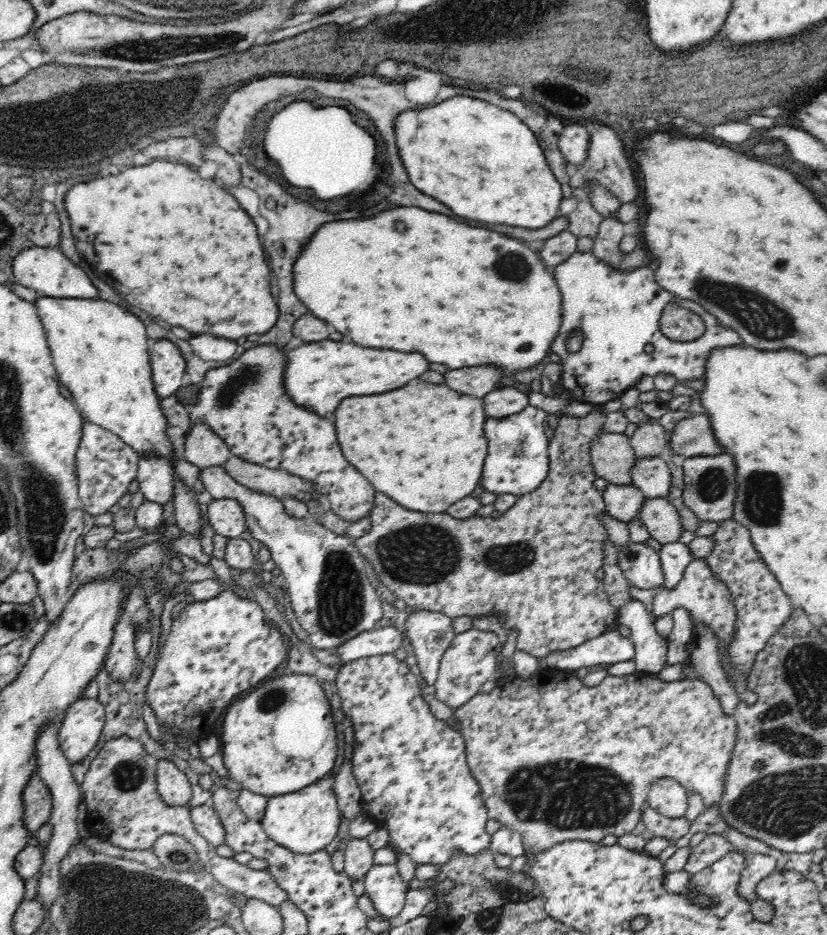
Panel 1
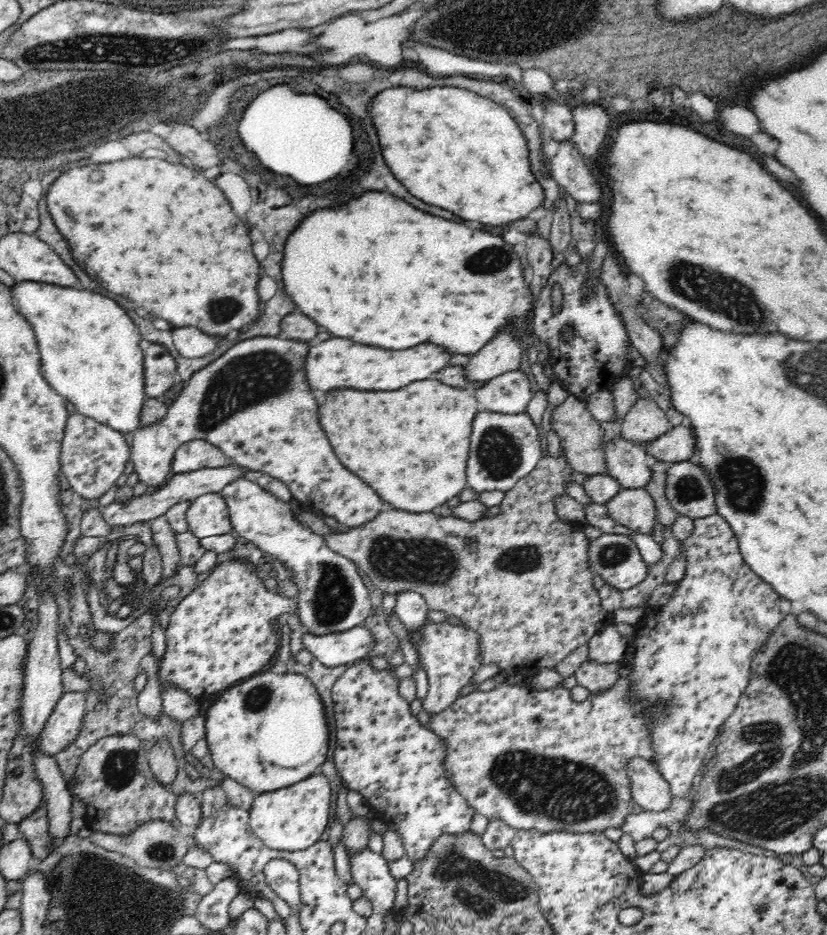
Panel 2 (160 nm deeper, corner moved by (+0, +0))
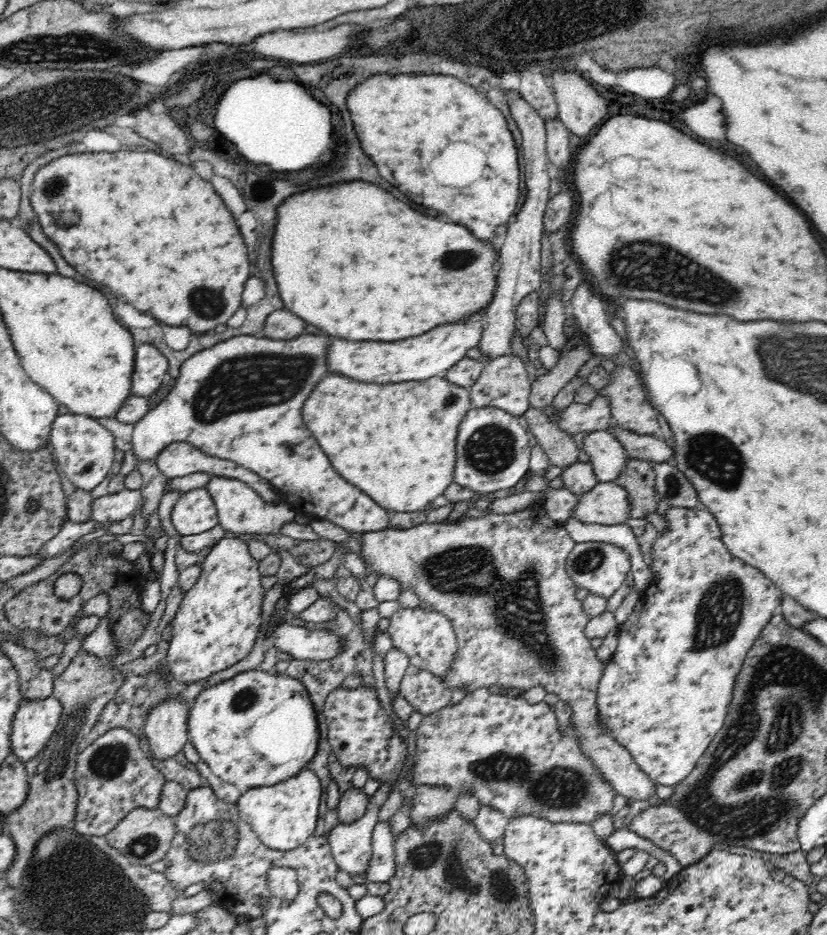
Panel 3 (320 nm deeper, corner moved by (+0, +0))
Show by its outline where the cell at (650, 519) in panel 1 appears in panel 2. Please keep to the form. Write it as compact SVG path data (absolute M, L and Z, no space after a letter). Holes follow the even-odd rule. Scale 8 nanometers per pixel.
M623 488L604 505L606 515L614 523L634 533L650 535L656 515L654 500L644 488Z

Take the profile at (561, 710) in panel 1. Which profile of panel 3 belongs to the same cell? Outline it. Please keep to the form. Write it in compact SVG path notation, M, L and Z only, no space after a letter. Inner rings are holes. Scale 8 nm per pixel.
M478 689L471 692L467 697L464 697L460 702L453 706L446 706L437 710L435 713L425 716L418 728L415 730L416 751L413 757L413 766L406 776L406 779L412 783L420 783L425 785L445 784L451 786L456 792L461 791L471 792L481 804L491 806L499 810L503 815L509 819L520 814L531 814L538 818L545 818L550 822L592 822L596 816L610 812L612 804L614 804L614 794L616 791L600 777L598 769L592 765L590 759L586 759L586 755L582 753L579 746L579 740L575 738L572 733L572 725L570 725L563 735L558 731L558 722L556 721L556 714L554 709L543 701L530 705L522 695L518 697L501 696L500 694L490 694L488 689Z

